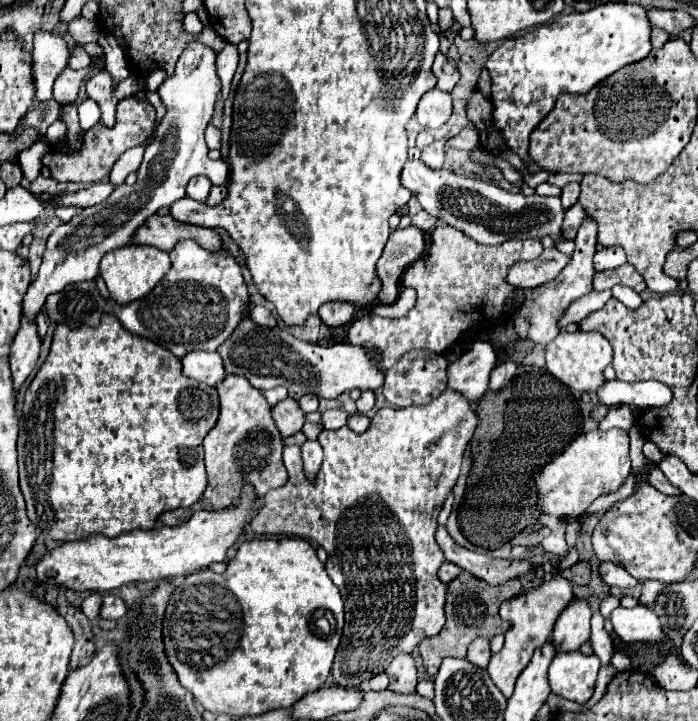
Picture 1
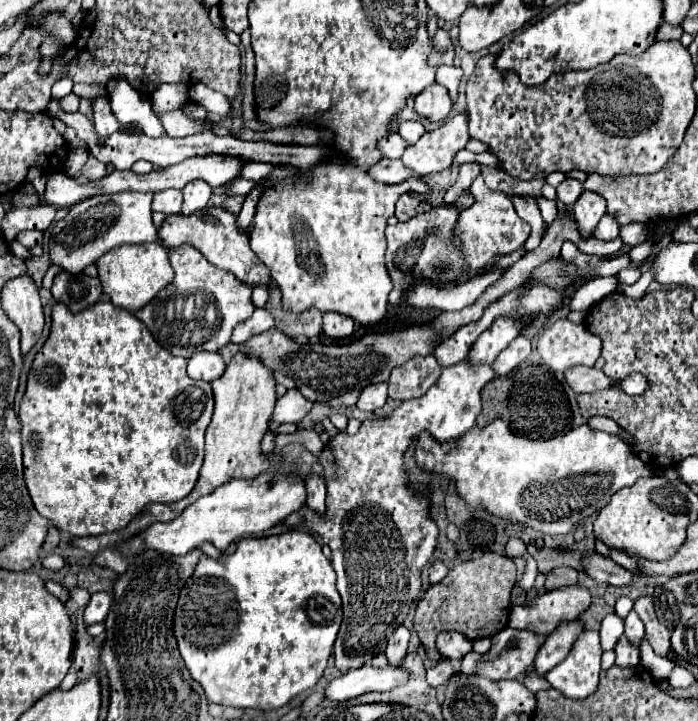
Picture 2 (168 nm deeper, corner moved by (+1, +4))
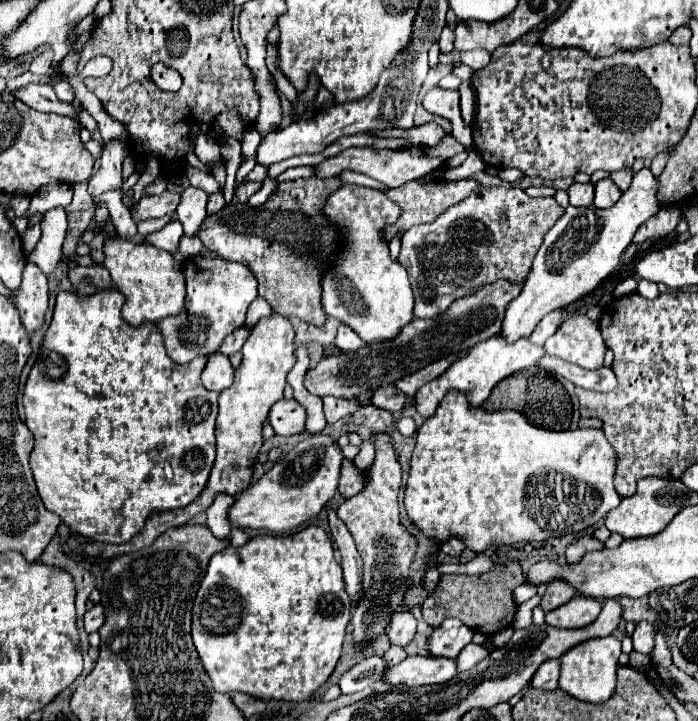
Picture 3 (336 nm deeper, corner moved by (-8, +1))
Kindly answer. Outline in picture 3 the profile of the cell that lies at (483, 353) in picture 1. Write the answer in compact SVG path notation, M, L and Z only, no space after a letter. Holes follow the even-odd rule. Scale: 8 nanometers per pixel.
M642 168L634 174L634 180L620 200L612 208L576 208L568 206L556 226L552 226L528 272L518 298L514 298L504 316L502 334L514 342L522 336L530 336L536 324L552 310L564 308L570 302L592 292L602 280L606 280L620 264L620 254L632 242L636 230L660 210L658 202L658 180L650 168Z

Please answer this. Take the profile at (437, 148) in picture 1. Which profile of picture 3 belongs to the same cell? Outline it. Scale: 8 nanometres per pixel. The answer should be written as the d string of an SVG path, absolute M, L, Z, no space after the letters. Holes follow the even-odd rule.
M448 134L444 138L444 142L438 144L438 146L408 146L404 150L380 150L380 148L374 150L374 148L368 148L368 146L366 148L346 148L338 156L332 156L332 158L324 160L322 164L318 164L316 176L330 178L330 176L340 174L342 170L352 170L352 172L368 174L370 178L386 184L388 188L396 188L396 186L402 186L410 180L418 180L418 178L430 174L440 164L450 160L454 154L465 151L465 147L452 134Z

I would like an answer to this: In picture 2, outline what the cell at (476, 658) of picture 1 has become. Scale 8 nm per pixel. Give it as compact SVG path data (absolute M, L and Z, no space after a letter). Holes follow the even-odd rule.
M445 631L445 633L439 633L439 637L437 637L437 649L447 659L461 661L467 653L471 653L473 643L467 641L467 637L463 637L461 633L447 633Z

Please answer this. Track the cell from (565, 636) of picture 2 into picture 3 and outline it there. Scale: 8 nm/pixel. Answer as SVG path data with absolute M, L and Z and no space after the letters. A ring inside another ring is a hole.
M546 660L532 678L532 688L538 690L556 690L558 688L558 660Z

